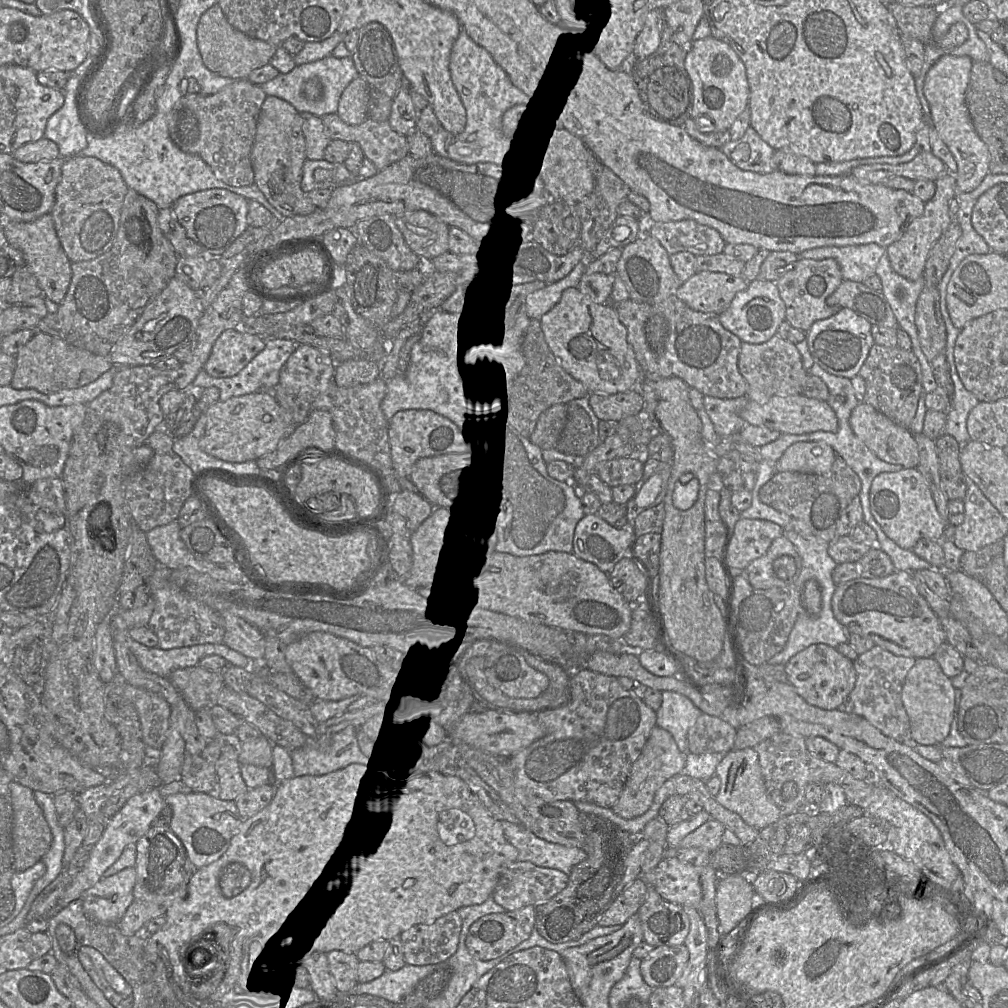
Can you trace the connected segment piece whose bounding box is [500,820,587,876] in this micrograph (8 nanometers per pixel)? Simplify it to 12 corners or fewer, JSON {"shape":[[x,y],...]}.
{"shape":[[500,821],[518,861],[569,876],[586,859],[582,848],[537,837],[521,824]]}

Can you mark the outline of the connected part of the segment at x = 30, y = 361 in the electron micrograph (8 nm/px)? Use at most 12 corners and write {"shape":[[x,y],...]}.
{"shape":[[36,332],[10,385],[50,394],[85,386],[112,366]]}

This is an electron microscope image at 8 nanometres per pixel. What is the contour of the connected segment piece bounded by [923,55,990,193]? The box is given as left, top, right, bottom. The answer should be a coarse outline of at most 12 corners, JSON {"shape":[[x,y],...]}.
{"shape":[[941,56],[923,87],[957,163],[957,193],[989,173],[965,99],[968,56]]}

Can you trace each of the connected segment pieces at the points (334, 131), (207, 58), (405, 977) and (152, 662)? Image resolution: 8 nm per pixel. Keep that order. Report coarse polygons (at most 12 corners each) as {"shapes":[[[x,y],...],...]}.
{"shapes":[[[321,118],[331,140],[357,142],[378,171],[409,154],[388,120]],[[219,4],[200,17],[196,47],[222,77],[245,79],[276,45],[227,21]],[[406,964],[358,983],[356,994],[398,1003],[439,965]],[[130,636],[141,667],[168,678],[209,655],[250,668],[251,660],[225,644],[164,650]]]}

